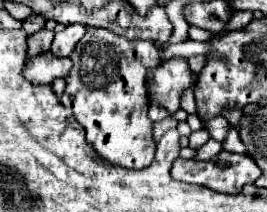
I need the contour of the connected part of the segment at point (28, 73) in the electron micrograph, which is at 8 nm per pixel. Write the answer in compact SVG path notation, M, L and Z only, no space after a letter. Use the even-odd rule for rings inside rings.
M50 51L44 55L36 55L28 59L28 65L24 69L24 77L32 83L52 83L56 77L66 77L72 69L70 59L62 59L52 55Z

